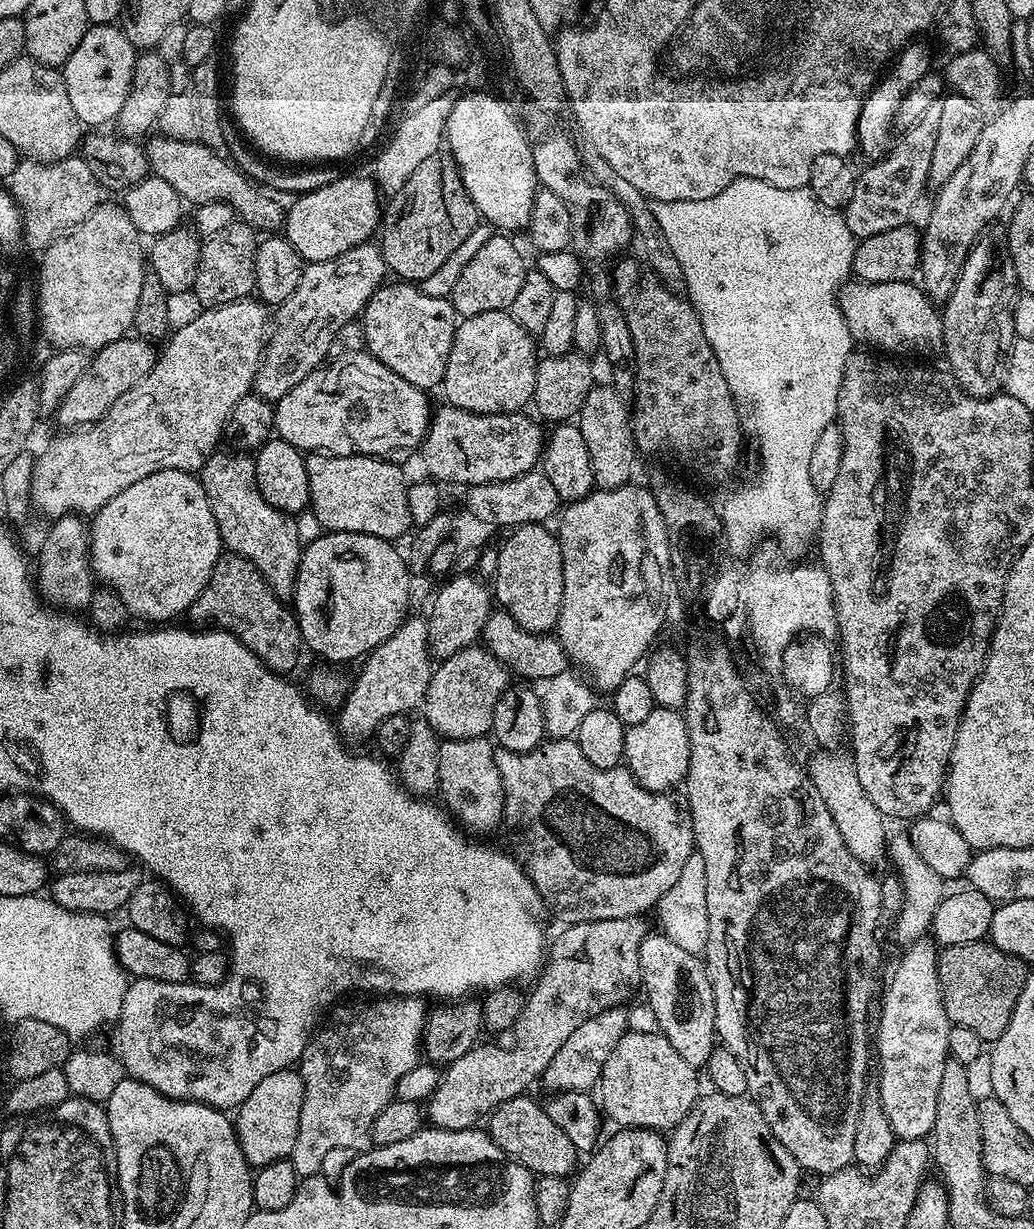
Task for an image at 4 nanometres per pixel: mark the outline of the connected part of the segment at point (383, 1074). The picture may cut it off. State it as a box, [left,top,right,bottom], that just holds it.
[290,995,425,1177]

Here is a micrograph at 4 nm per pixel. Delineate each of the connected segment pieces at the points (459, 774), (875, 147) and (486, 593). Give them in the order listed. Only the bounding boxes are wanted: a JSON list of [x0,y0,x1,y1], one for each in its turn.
[[438,736,504,833],[856,42,933,161],[426,574,494,661]]

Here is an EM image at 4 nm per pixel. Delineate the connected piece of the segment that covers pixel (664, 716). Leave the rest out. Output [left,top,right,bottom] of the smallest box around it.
[623,706,690,793]

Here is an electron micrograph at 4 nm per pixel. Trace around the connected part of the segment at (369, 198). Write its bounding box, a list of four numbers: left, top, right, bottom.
[282,174,382,264]

